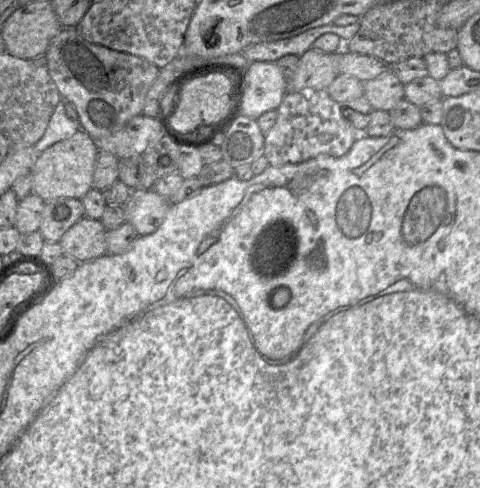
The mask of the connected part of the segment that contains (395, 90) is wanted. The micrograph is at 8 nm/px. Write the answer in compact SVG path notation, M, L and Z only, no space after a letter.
M389 70L364 82L364 97L374 110L389 112L405 98L404 86Z

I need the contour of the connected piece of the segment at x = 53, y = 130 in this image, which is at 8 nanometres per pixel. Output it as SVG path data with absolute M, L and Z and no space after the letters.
M60 101L55 107L43 136L34 145L37 153L42 153L55 143L70 138L80 129L79 121L67 117L64 105L65 101Z

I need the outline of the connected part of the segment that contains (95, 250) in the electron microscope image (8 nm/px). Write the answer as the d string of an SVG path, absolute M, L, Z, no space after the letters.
M82 217L60 239L63 254L72 257L78 263L105 254L106 231L101 220Z

